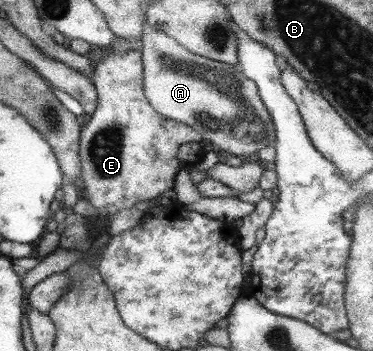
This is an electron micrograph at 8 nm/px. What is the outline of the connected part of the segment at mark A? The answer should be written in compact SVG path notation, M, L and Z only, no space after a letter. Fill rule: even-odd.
M145 16L145 20L143 20L143 24L142 24L142 33L140 36L140 41L141 41L141 60L142 60L142 83L143 83L143 92L145 95L145 98L148 100L148 103L153 107L153 110L156 110L159 114L162 114L163 117L165 117L166 119L171 119L180 123L183 123L184 125L189 126L189 128L191 128L194 132L197 132L197 134L199 134L199 136L201 136L201 138L205 141L209 141L211 145L214 146L215 150L221 155L225 155L225 154L233 154L233 156L238 156L242 159L246 159L247 156L249 156L249 154L253 154L253 153L257 153L257 150L261 150L261 148L265 148L265 146L271 146L273 147L275 144L275 134L273 134L273 130L274 130L274 124L273 121L271 120L270 114L267 112L267 109L264 107L264 104L261 102L261 99L259 98L258 92L257 92L257 87L255 86L255 83L251 82L250 80L247 80L247 78L245 78L243 76L243 73L240 71L239 66L238 65L234 65L231 66L230 64L225 64L223 62L217 62L205 57L201 57L201 56L197 56L196 54L193 54L192 52L189 52L186 48L183 48L183 46L181 46L178 42L175 42L175 40L173 40L173 38L168 37L166 34L163 34L162 32L159 32L158 30L155 30L149 23L146 22L146 16Z

